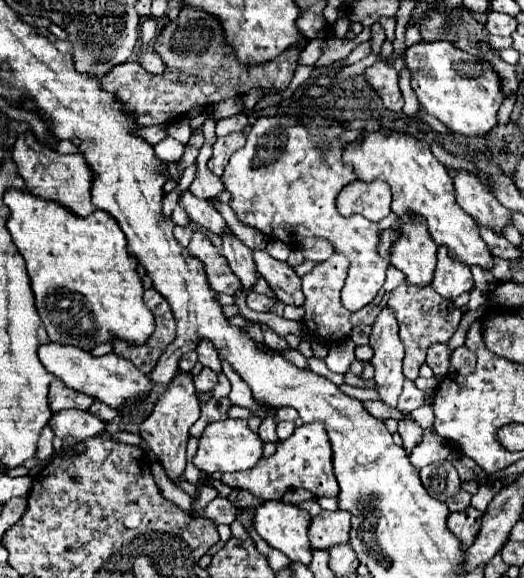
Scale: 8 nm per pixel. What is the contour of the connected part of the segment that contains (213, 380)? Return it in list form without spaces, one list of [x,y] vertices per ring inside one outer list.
[[[202,369],[196,377],[194,377],[194,385],[198,391],[212,391],[218,383],[218,375],[212,369]]]

